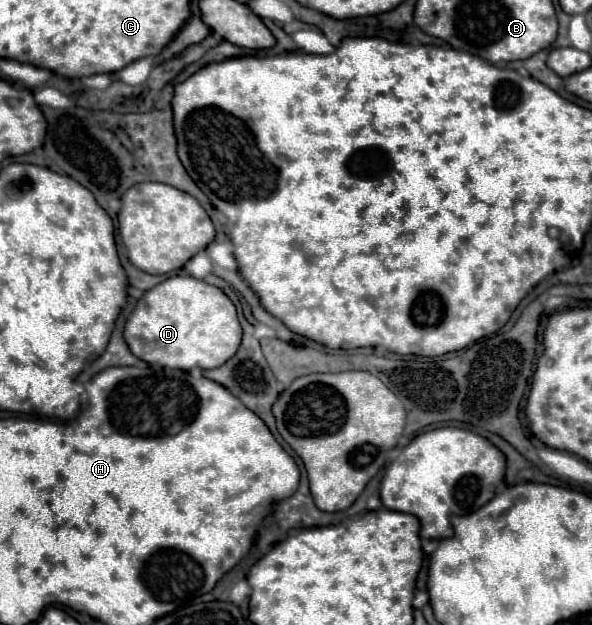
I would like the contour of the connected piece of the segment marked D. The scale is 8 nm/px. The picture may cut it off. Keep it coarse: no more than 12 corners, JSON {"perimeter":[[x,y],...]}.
{"perimeter":[[172,276],[138,300],[124,340],[148,364],[210,370],[242,326],[220,288]]}

